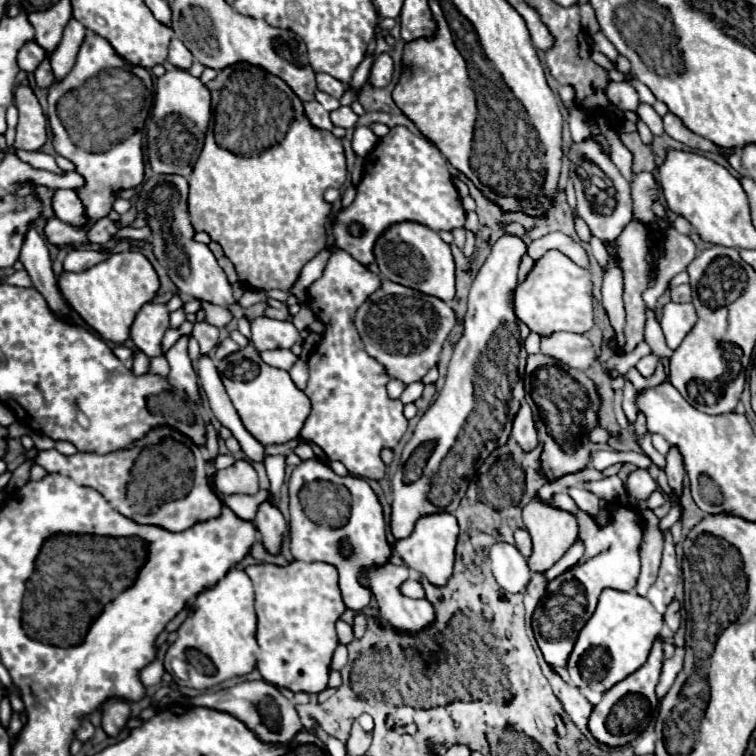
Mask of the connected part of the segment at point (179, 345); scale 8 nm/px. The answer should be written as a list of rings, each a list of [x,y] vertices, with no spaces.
[[[187,335],[179,337],[179,341],[165,353],[167,361],[169,361],[169,379],[177,385],[177,387],[183,387],[183,391],[187,391],[187,395],[191,395],[197,405],[199,403],[199,387],[197,387],[197,375],[193,371],[193,365],[191,365],[191,359],[187,355]]]

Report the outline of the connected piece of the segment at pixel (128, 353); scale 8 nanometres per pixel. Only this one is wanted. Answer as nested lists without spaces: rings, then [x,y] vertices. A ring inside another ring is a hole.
[[[117,345],[117,347],[113,349],[113,353],[115,353],[115,357],[117,357],[125,367],[131,367],[131,365],[133,365],[133,349],[129,349],[129,347],[125,347],[125,345]]]

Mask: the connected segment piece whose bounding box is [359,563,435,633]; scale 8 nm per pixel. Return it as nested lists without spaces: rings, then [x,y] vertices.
[[[383,563],[383,565],[377,565],[377,567],[363,569],[361,577],[359,577],[359,583],[363,587],[367,587],[371,591],[371,595],[377,599],[381,617],[385,617],[391,627],[395,627],[399,631],[415,633],[415,631],[421,631],[425,625],[429,625],[435,619],[435,611],[433,611],[431,603],[427,603],[427,599],[409,599],[409,597],[401,595],[399,585],[405,579],[409,579],[409,569],[407,567],[393,565],[393,563]]]

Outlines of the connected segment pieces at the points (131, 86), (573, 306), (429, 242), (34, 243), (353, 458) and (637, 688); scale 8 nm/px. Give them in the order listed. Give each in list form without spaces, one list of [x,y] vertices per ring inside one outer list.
[[[87,31],[71,75],[49,87],[47,117],[53,133],[53,149],[69,159],[75,165],[75,171],[85,179],[85,185],[75,191],[85,207],[87,219],[81,227],[63,223],[57,217],[47,219],[45,237],[51,245],[87,245],[87,231],[95,221],[109,215],[111,205],[117,199],[115,193],[137,187],[143,181],[143,125],[153,105],[153,89],[153,80],[147,69],[128,64],[107,39],[93,31]]]
[[[549,250],[535,261],[525,281],[513,293],[515,315],[537,335],[549,337],[557,331],[587,333],[593,327],[593,283],[589,269],[575,265],[561,251]]]
[[[401,221],[389,225],[375,241],[373,253],[381,275],[385,275],[389,281],[439,297],[447,303],[455,297],[455,263],[451,249],[427,225],[415,221]]]
[[[29,227],[27,233],[25,233],[19,261],[23,263],[25,271],[31,275],[33,287],[45,297],[49,309],[53,313],[57,313],[59,317],[67,319],[69,323],[75,323],[71,319],[71,311],[69,311],[67,303],[63,301],[63,297],[61,297],[61,293],[57,289],[57,279],[55,279],[55,273],[51,269],[47,243],[33,227]]]
[[[335,251],[323,271],[323,275],[309,287],[309,309],[315,313],[315,317],[325,325],[325,333],[313,355],[309,355],[309,383],[305,389],[305,395],[311,399],[311,415],[307,417],[299,439],[303,443],[315,443],[319,445],[329,461],[341,461],[351,475],[359,475],[365,479],[381,479],[385,475],[385,463],[379,457],[379,451],[383,447],[393,449],[403,433],[407,431],[407,419],[403,415],[403,403],[399,399],[389,399],[387,395],[387,381],[389,375],[385,367],[367,355],[363,341],[355,329],[355,313],[363,305],[363,301],[375,293],[381,285],[379,275],[371,273],[355,261],[345,251]]]
[[[661,641],[653,643],[653,649],[649,653],[649,659],[643,667],[639,667],[639,671],[631,673],[627,679],[623,679],[623,683],[617,683],[615,687],[611,687],[599,705],[593,707],[591,715],[589,715],[589,731],[591,735],[607,747],[623,747],[627,743],[631,743],[633,739],[637,739],[643,729],[647,727],[647,723],[651,721],[659,699],[655,697],[655,685],[659,681],[659,673],[661,673],[661,661],[663,661],[663,649],[661,649]]]

